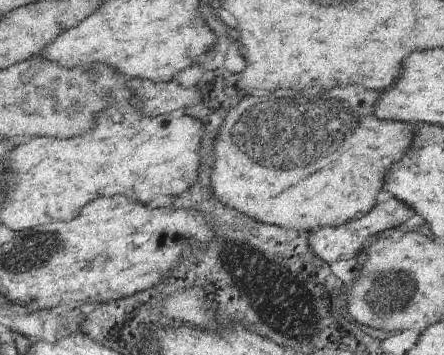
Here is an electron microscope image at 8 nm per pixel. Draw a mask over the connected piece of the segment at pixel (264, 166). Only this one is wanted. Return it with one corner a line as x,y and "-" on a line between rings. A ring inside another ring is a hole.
361,83
345,87
331,87
330,90
317,89
317,87
305,87
305,89
303,87
279,87
277,91
257,91
257,95
253,95
253,99
245,97
245,101
238,103
237,107
225,112
223,119
227,119
227,121
223,123
223,127
219,127
221,133
213,145
215,160
211,167
213,171
209,187
210,195
219,199
227,208
237,210
259,223
277,225
287,230
303,229
309,233
323,227
338,227
343,223
348,223
351,219
369,213
377,204
377,193
383,187
385,173
395,165
395,161
401,159
401,155
405,155
405,151
411,145
411,137
413,137
411,123
379,120
373,115
373,109
375,109
379,97
382,97
382,91
366,89

